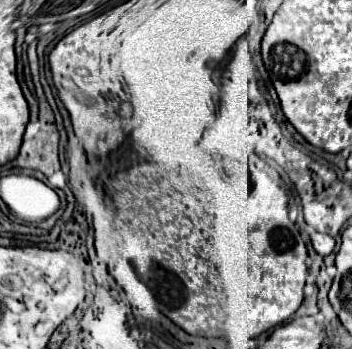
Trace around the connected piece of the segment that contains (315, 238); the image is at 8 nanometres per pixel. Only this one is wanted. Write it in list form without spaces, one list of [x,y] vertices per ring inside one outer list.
[[[309,229],[309,235],[311,235],[311,243],[313,243],[313,247],[315,247],[315,251],[319,253],[319,255],[329,255],[333,249],[335,249],[335,239],[333,237],[329,237],[329,235],[325,235],[325,233],[317,233],[317,231],[311,231]]]

